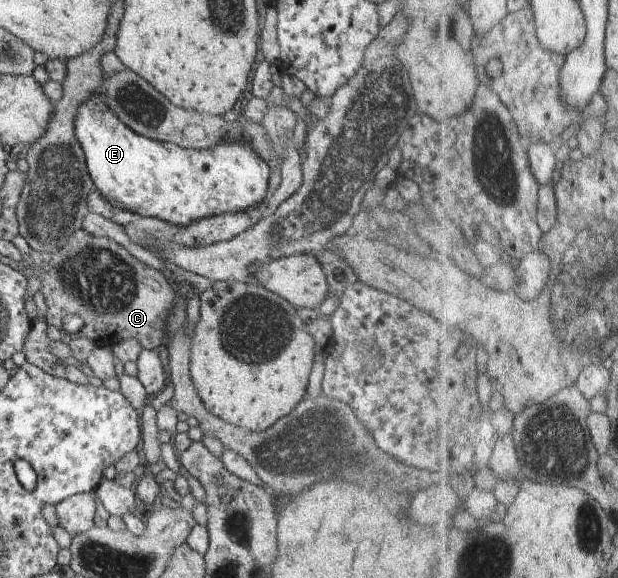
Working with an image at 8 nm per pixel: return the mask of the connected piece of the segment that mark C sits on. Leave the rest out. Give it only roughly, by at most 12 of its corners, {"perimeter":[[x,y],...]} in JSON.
{"perimeter":[[84,229],[19,261],[48,326],[152,351],[178,294],[160,271]]}

